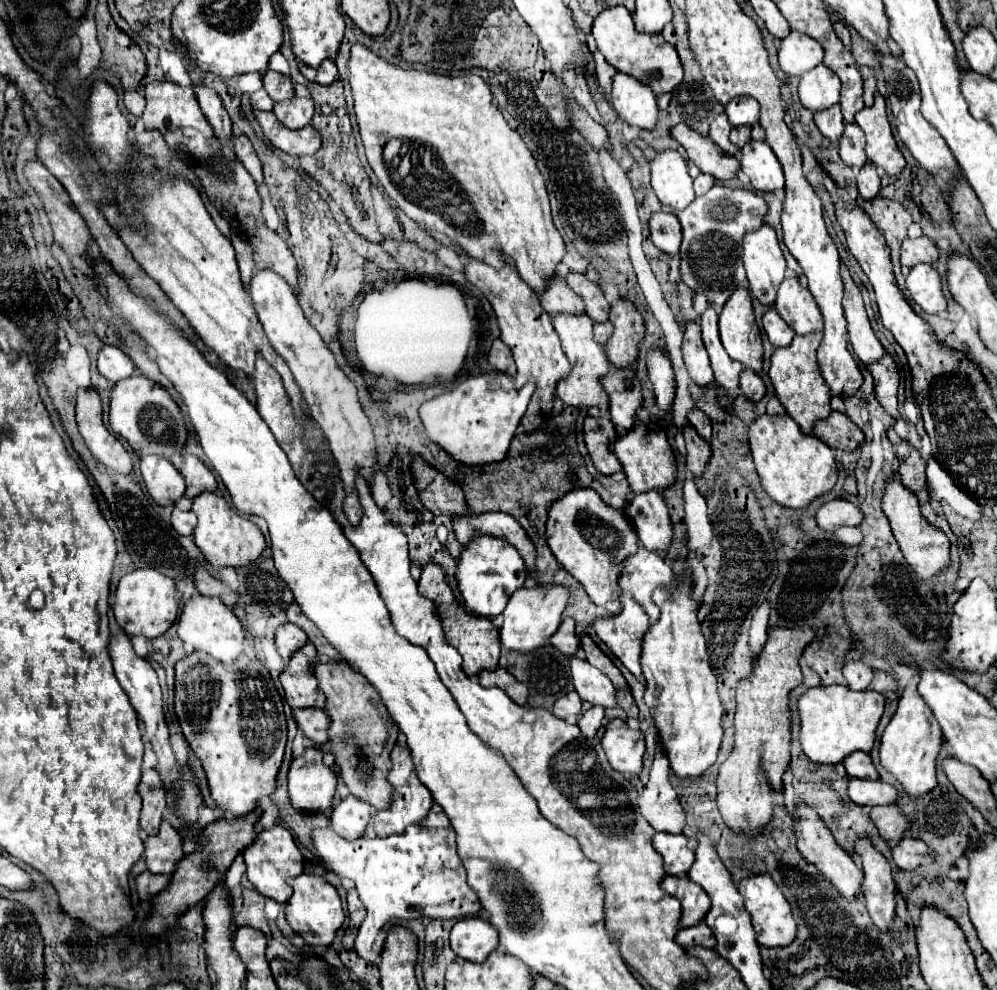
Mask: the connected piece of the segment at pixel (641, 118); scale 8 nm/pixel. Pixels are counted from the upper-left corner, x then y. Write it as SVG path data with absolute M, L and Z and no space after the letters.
M617 73L611 81L611 105L617 115L635 127L653 129L657 123L657 97L631 75Z

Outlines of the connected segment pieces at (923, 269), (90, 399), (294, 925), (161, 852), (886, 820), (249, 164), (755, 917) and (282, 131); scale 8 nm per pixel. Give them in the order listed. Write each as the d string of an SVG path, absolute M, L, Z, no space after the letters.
M915 265L907 275L907 291L911 301L915 301L927 313L945 313L947 299L941 289L941 275L933 265Z
M95 387L77 391L77 425L97 461L121 473L131 471L131 455L123 443L103 425L103 407Z
M305 873L289 879L289 885L295 889L285 907L285 917L287 917L289 927L295 933L299 933L307 941L307 945L313 945L313 947L331 945L337 929L345 921L345 913L343 913L337 889L327 879L317 877L317 875L305 875Z
M163 819L157 835L145 839L143 859L151 873L171 875L183 855L183 837L167 819Z
M887 805L887 807L873 807L871 819L875 821L881 837L885 841L899 841L903 833L909 829L909 817L905 817L899 809L899 805Z
M233 133L233 147L235 147L237 159L247 167L247 171L253 175L253 179L255 179L257 183L261 183L261 181L263 181L261 161L259 161L259 157L257 157L257 153L255 153L255 149L253 149L249 137L245 137L245 135L235 135L235 133Z
M753 875L753 877L743 879L739 883L739 889L745 897L745 909L751 915L759 945L763 945L763 947L785 947L785 945L789 945L795 939L797 923L793 919L791 905L783 897L783 893L775 885L775 881L769 875Z
M255 111L255 117L265 133L265 137L273 143L273 147L289 153L289 155L313 155L321 147L321 135L311 127L303 127L299 131L283 127L279 119L273 113L263 113Z

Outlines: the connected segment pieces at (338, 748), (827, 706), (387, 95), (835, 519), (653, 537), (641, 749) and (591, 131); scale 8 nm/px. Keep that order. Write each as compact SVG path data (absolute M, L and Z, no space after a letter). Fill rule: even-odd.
M317 659L315 677L319 689L327 697L325 711L331 717L329 735L333 735L331 753L339 767L339 777L353 795L375 805L377 811L387 809L393 795L393 787L387 779L391 767L389 753L397 741L399 727L389 719L389 713L371 683L361 673L353 671L349 663L325 663L325 659Z
M845 685L809 689L799 699L801 747L815 763L837 765L853 751L869 753L875 745L875 731L885 709L885 697L877 691L853 691Z
M353 45L351 47L351 61L349 61L349 71L351 71L351 89L353 89L353 99L355 99L355 115L357 115L357 123L359 123L359 133L361 133L361 139L363 139L363 145L365 145L365 153L367 153L367 159L369 159L369 165L371 169L375 171L377 179L381 181L385 193L419 225L425 225L431 233L435 233L437 237L445 237L445 241L451 241L455 243L457 247L461 247L463 251L467 251L469 257L473 259L481 259L485 263L489 263L491 267L495 269L501 269L505 267L505 259L503 257L509 257L515 261L515 265L519 267L519 275L521 279L537 293L541 295L545 289L547 289L547 283L549 279L553 279L557 275L557 263L563 259L565 255L565 241L561 237L561 233L555 229L553 225L553 217L551 217L551 207L549 207L549 195L547 195L547 187L545 187L545 179L543 175L539 173L539 167L537 167L537 161L533 159L531 151L527 149L525 141L521 139L521 135L517 131L513 131L509 127L509 123L505 121L505 117L501 115L501 111L497 109L497 105L493 105L493 95L489 91L489 85L477 77L477 75L471 75L469 77L443 77L443 75L431 75L431 73L425 73L425 71L405 71L401 67L395 67L391 63L387 63L385 59L377 57L375 53L371 53L367 47L363 45ZM389 139L409 139L409 145L407 145L407 155L403 157L403 165L401 169L395 169L391 171L385 161L383 161L383 147Z
M835 499L835 501L829 501L825 503L819 511L817 511L817 523L821 529L825 531L835 531L837 527L843 527L843 525L859 525L863 519L861 515L861 509L851 503L851 501L845 501L845 499Z
M647 491L633 495L627 515L649 551L667 551L673 541L673 523L667 505L657 491Z
M613 719L601 739L611 767L619 773L639 775L645 755L645 735L643 731L629 729L623 719Z
M571 99L569 103L569 113L571 113L571 119L573 119L573 125L581 129L581 133L599 149L605 149L607 147L607 131L597 123L593 121L585 111L579 109L579 105Z

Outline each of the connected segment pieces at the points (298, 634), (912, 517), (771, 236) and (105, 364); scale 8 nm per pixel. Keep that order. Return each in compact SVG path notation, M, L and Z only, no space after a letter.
M293 623L281 625L275 633L275 643L277 643L277 649L283 659L289 659L293 655L293 651L297 651L299 647L305 645L305 641L307 641L305 631Z
M897 477L889 479L889 483L885 485L885 495L883 495L881 507L883 507L883 513L887 515L887 519L891 521L893 535L901 545L905 561L915 569L919 581L933 579L943 567L949 565L949 539L945 537L945 533L941 529L931 525L921 515L917 497L911 491L907 491L907 487Z
M763 225L761 229L745 235L743 263L747 269L751 293L763 305L773 305L777 289L785 279L787 265L777 235L769 225Z
M105 345L99 351L99 361L97 361L97 369L103 377L107 377L111 383L117 383L121 379L127 379L133 375L135 365L133 361L117 347L113 345Z

